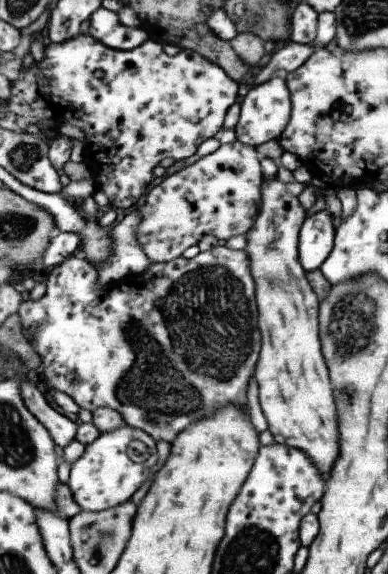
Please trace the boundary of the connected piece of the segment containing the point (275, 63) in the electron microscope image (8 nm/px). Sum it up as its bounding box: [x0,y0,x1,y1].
[250,43,316,86]

